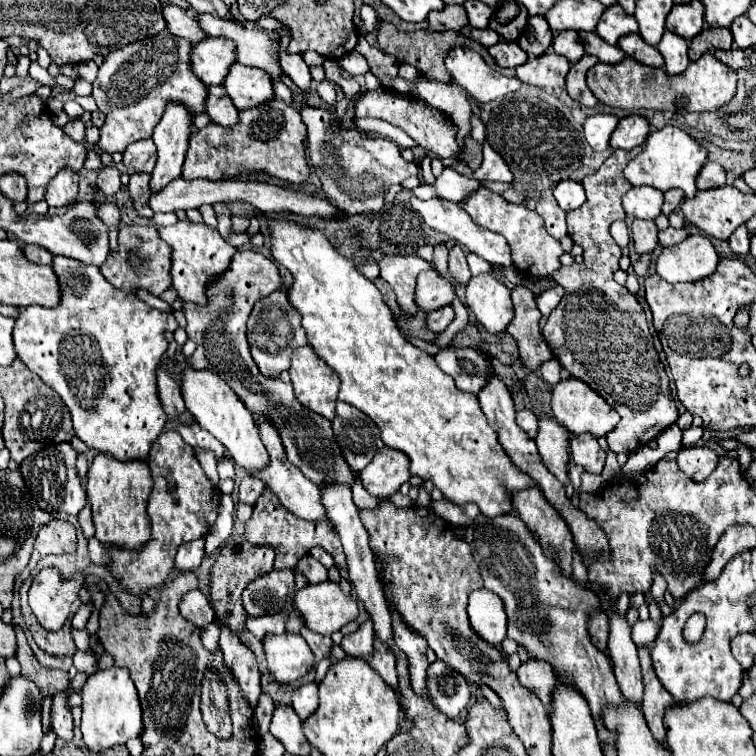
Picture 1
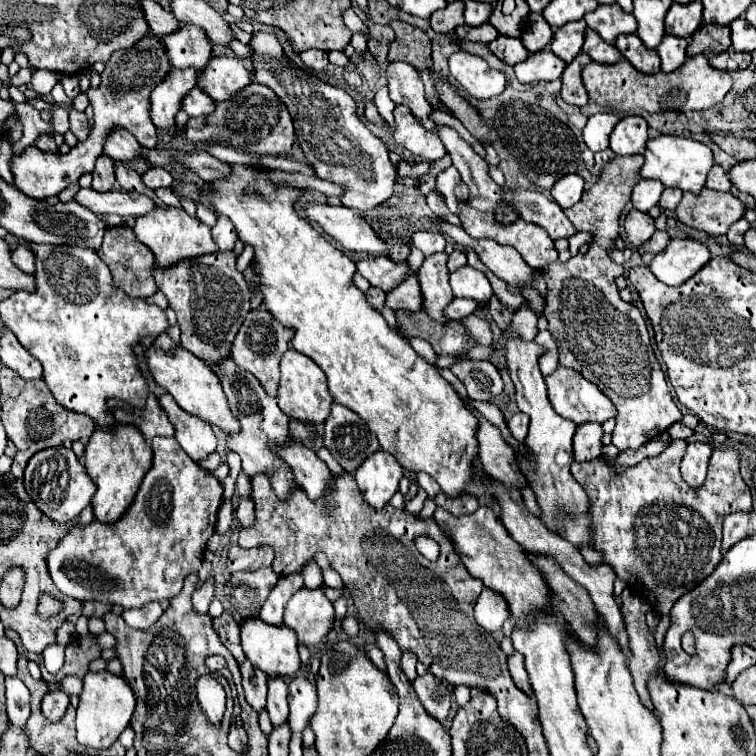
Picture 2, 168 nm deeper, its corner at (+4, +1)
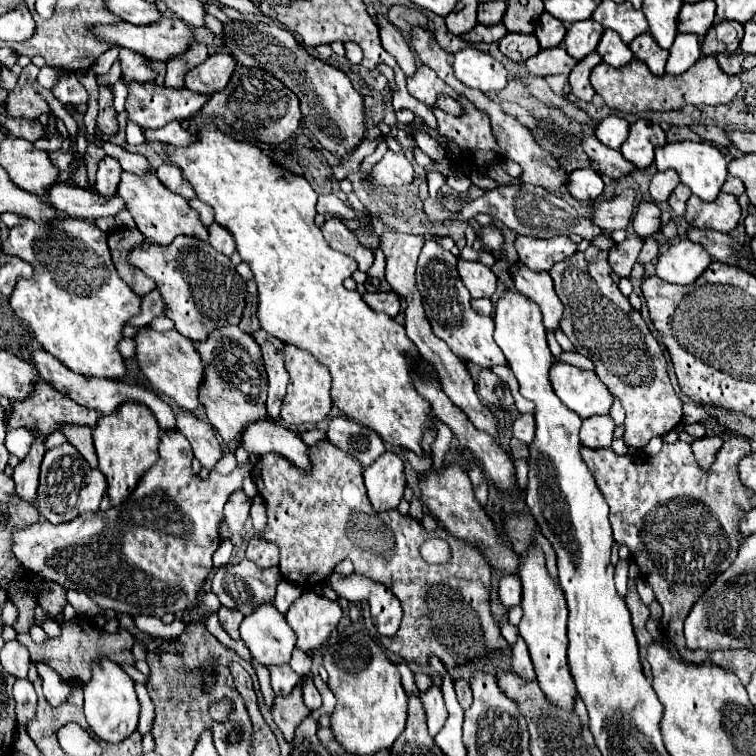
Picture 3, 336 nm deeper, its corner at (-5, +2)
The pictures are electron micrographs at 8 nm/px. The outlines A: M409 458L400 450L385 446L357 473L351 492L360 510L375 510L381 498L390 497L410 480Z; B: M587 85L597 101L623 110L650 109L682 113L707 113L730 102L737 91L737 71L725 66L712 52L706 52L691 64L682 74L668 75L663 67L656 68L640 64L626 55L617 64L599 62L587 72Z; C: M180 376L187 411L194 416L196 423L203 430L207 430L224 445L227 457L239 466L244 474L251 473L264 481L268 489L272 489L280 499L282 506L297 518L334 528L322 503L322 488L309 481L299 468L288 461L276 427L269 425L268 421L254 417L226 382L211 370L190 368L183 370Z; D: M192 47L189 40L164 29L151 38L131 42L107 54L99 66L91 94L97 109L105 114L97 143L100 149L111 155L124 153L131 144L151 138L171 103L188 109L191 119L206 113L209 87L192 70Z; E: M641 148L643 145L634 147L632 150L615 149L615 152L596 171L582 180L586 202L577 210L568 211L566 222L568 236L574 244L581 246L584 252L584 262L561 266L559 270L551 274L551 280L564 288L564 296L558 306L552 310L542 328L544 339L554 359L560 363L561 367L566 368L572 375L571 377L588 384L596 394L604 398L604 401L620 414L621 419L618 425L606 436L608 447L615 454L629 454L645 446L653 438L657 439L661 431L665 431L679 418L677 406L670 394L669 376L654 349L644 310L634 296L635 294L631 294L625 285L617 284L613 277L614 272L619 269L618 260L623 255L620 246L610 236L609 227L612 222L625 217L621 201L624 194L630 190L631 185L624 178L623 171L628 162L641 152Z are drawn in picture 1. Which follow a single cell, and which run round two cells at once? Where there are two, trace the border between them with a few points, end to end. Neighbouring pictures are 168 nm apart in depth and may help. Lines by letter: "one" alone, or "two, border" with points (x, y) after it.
A: two, border (358, 476), (360, 483), (379, 499)
B: one
C: two, border (257, 419), (259, 438), (267, 451), (269, 459), (267, 466), (250, 472)
D: one
E: one

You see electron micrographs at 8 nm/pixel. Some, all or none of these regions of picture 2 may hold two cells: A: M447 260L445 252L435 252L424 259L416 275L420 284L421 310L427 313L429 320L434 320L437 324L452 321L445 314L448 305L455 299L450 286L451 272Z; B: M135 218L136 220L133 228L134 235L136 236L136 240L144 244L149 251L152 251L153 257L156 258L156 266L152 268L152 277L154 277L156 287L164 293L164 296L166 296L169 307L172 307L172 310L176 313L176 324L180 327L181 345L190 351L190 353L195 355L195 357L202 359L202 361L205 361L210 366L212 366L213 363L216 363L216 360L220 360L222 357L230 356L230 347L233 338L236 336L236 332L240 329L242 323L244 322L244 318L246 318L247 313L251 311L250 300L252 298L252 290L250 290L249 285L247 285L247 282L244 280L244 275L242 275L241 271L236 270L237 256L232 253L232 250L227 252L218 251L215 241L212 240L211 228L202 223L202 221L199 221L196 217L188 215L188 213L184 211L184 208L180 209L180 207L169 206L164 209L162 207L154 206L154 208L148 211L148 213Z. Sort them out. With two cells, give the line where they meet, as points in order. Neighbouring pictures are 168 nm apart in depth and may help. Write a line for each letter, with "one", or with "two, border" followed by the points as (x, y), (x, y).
A: one
B: two, border (218, 251), (182, 258), (167, 266), (156, 264)

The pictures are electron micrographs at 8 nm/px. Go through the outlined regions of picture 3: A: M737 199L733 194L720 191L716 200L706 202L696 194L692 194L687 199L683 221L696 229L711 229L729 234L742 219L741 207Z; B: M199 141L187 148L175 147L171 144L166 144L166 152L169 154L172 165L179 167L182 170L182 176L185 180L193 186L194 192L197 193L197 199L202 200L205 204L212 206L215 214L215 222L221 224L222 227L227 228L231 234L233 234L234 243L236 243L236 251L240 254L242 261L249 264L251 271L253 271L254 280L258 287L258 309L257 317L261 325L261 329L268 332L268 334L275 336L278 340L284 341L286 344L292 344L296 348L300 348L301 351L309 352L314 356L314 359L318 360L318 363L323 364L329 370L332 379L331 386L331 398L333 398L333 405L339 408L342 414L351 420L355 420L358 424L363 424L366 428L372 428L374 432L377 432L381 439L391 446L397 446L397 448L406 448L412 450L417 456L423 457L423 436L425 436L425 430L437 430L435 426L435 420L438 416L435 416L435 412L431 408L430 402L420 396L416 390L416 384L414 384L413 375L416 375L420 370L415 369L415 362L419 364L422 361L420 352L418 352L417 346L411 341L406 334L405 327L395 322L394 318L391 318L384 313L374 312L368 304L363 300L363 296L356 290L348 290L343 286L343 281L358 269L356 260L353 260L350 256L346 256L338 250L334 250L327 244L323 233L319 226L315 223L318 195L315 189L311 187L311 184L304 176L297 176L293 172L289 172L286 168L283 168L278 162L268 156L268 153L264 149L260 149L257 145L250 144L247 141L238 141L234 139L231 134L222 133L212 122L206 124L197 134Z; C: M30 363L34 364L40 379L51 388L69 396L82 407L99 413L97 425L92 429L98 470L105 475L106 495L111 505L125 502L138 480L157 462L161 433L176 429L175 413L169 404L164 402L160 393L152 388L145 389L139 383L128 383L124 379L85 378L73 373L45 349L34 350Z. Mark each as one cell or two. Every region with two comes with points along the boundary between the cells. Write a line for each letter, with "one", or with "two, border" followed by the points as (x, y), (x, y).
A: one
B: one
C: two, border (99, 417), (101, 415), (113, 414), (126, 402), (142, 403), (154, 416), (161, 432)

